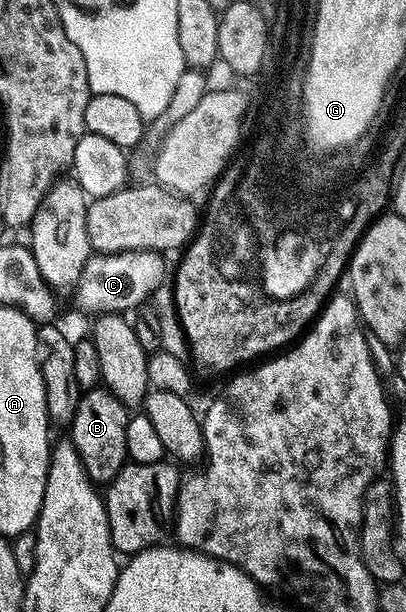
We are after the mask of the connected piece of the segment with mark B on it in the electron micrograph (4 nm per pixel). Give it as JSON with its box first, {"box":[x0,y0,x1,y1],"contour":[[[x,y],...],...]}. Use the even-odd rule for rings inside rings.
{"box":[71,388,131,484],"contour":[[[104,388],[86,390],[81,395],[71,423],[71,441],[81,457],[83,468],[93,484],[108,484],[124,468],[127,452],[127,424],[131,414],[125,405]]]}

